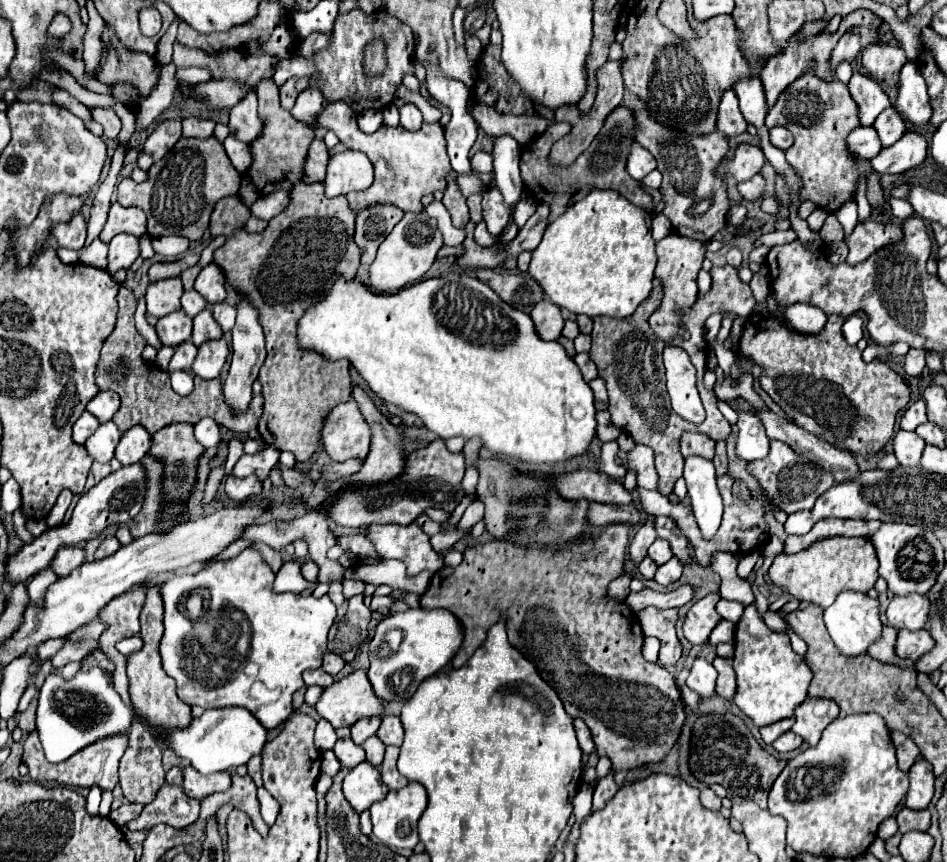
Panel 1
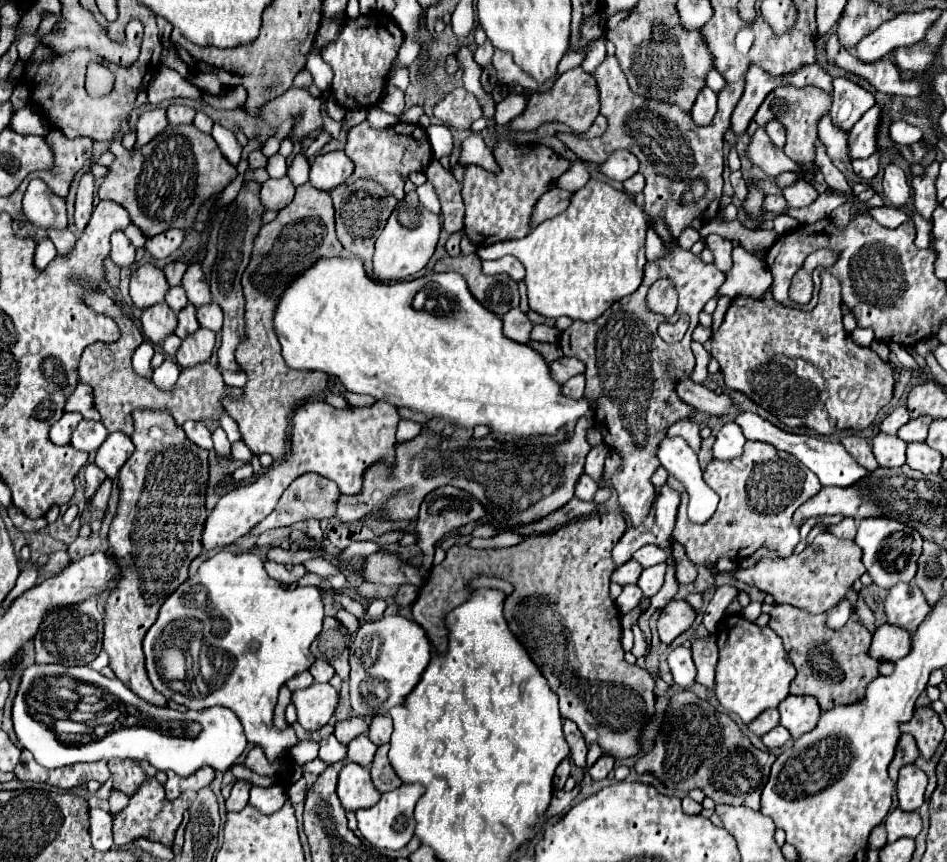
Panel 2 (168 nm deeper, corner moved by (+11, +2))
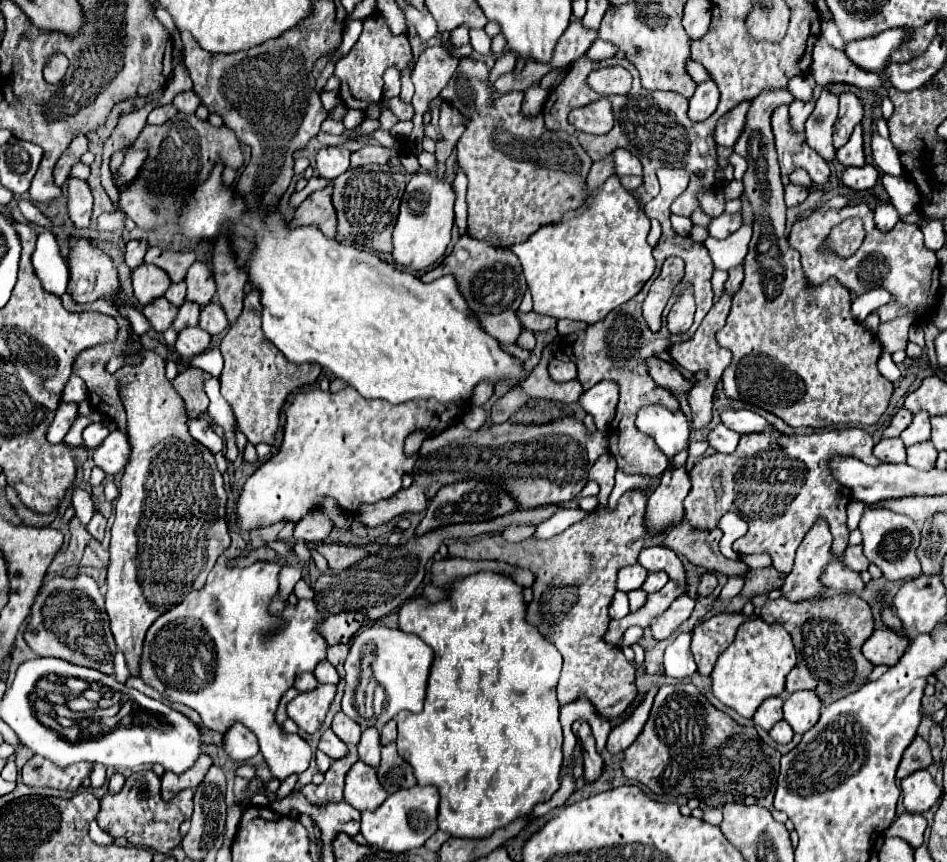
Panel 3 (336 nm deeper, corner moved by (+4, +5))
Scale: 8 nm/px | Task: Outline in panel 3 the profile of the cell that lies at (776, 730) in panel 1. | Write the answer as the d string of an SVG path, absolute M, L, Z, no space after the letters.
M780 695L764 701L764 703L756 709L752 721L754 721L756 725L760 725L764 731L770 731L770 729L782 719L782 703L784 703L784 699L782 699Z

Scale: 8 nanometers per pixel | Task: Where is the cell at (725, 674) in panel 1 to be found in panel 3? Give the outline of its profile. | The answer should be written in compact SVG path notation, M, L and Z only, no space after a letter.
M718 613L698 623L692 631L692 655L696 659L698 673L710 675L718 655L732 643L738 625L758 617L755 614L746 617L741 613Z

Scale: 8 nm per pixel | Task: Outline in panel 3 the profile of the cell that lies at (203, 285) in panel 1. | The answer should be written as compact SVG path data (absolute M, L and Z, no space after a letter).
M196 261L188 269L188 275L186 275L184 281L188 285L186 299L198 303L200 307L208 305L212 301L212 297L216 295L216 283L214 283L212 271L204 263L200 263L200 261Z

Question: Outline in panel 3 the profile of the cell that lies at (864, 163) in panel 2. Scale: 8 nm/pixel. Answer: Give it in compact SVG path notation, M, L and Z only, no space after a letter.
M864 165L864 167L848 167L842 173L842 185L848 187L850 191L864 191L876 185L878 171L874 165Z

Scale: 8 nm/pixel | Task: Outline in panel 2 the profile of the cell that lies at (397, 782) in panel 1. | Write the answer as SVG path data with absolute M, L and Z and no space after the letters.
M389 744L379 746L377 754L375 754L375 760L369 766L373 784L379 792L389 792L389 790L395 790L395 788L401 786L401 780L397 778L397 774L393 772L393 768L387 760L387 750L389 750Z

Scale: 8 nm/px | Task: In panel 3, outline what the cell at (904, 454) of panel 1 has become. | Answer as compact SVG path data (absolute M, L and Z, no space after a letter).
M882 439L874 445L874 455L882 463L906 463L906 447L904 443L896 439Z

